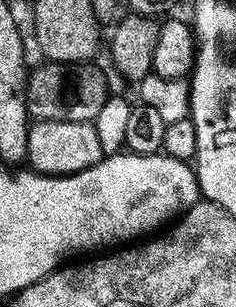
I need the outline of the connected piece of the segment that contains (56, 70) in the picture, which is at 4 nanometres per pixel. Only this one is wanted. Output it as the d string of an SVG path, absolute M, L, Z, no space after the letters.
M43 61L27 75L26 110L31 119L60 119L68 122L92 122L108 101L106 78L93 63Z

